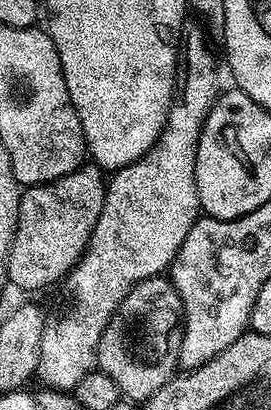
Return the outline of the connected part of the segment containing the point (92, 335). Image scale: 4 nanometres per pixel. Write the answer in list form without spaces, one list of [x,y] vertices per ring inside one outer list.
[[[193,17],[186,18],[181,26],[177,49],[175,94],[173,104],[169,106],[165,128],[161,130],[161,136],[157,138],[155,145],[148,153],[139,157],[131,165],[112,172],[111,178],[105,185],[103,209],[99,213],[99,221],[95,221],[89,246],[63,280],[66,287],[61,295],[62,311],[54,319],[46,318],[35,374],[38,380],[41,378],[42,388],[72,392],[74,385],[86,373],[94,370],[97,345],[101,342],[101,335],[105,332],[105,326],[109,324],[109,317],[113,314],[113,310],[119,306],[126,293],[140,279],[160,276],[164,272],[161,270],[164,267],[166,270],[172,264],[179,245],[183,245],[187,233],[199,218],[195,157],[205,119],[209,116],[209,110],[213,108],[213,103],[219,94],[217,59],[209,48],[210,36],[202,24],[201,27]]]

